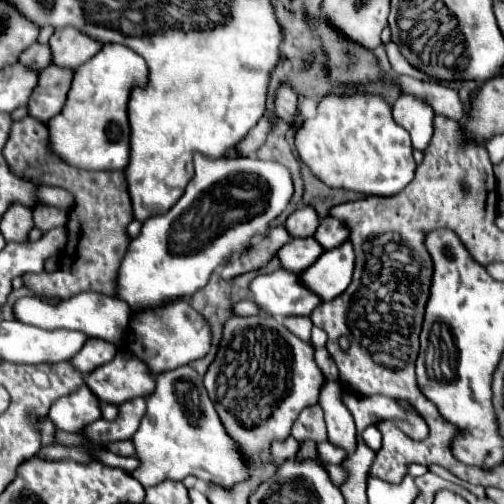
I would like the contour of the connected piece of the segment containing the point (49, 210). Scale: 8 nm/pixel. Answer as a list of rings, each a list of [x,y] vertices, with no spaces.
[[[38,205],[33,210],[33,221],[35,223],[35,227],[42,230],[43,235],[46,231],[50,231],[50,229],[54,229],[55,221],[56,223],[61,223],[62,221],[67,220],[67,212],[66,211],[55,211],[54,207],[48,207],[46,205]]]

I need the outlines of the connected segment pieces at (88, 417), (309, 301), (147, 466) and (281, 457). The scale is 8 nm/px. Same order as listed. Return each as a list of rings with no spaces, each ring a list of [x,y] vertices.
[[[82,385],[74,393],[54,401],[50,407],[48,419],[54,423],[56,429],[68,433],[80,433],[90,423],[102,419],[100,413],[100,399],[90,391],[88,385]]]
[[[286,269],[256,277],[250,285],[250,291],[262,311],[272,317],[310,317],[310,313],[322,305],[322,299],[304,287],[296,273]]]
[[[190,365],[178,367],[178,371],[166,371],[166,375],[158,375],[156,391],[146,399],[146,405],[148,405],[148,409],[146,409],[146,415],[142,417],[140,429],[132,437],[132,443],[136,449],[136,459],[140,461],[140,465],[132,473],[132,477],[138,479],[144,487],[154,487],[168,479],[182,481],[188,475],[194,475],[194,477],[202,479],[204,483],[212,483],[222,489],[230,489],[230,487],[250,479],[246,455],[242,455],[242,449],[238,447],[238,443],[224,429],[224,425],[204,389],[202,377]]]
[[[288,437],[284,441],[274,441],[272,447],[270,447],[270,463],[272,467],[280,467],[286,459],[294,457],[294,451],[298,451],[298,441],[294,437]]]

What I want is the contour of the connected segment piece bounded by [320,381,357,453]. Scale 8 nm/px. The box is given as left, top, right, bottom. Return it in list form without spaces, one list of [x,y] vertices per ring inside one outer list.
[[[326,381],[320,391],[320,407],[324,409],[328,441],[338,447],[350,451],[350,446],[356,446],[357,430],[350,411],[340,401],[342,389],[338,381]]]

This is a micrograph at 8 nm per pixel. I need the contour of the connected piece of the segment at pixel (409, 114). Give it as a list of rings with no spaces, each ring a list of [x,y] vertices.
[[[400,95],[392,105],[392,117],[400,127],[410,133],[412,147],[418,151],[426,151],[432,139],[434,111],[430,111],[426,103],[414,99],[412,95]]]

